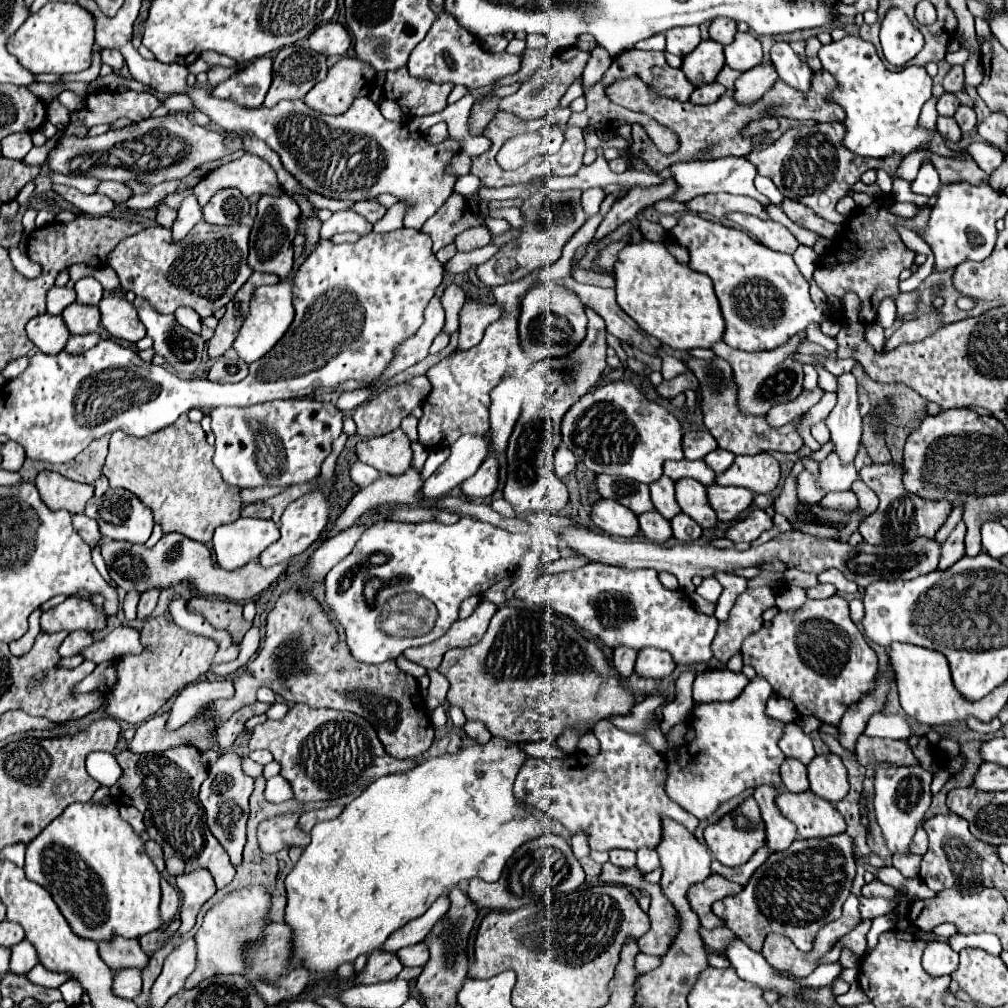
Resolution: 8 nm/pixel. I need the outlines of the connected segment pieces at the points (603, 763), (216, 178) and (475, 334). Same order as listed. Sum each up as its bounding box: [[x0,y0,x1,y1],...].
[[513,721,699,851],[165,153,281,209],[459,301,501,349]]

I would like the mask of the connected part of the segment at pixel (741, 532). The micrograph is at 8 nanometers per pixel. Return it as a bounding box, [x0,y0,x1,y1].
[725,509,773,543]

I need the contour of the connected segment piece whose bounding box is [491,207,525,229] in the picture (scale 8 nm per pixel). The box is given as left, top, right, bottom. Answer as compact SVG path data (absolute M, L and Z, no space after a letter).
M511 207L511 209L499 209L499 211L491 211L491 217L499 217L499 219L505 219L509 221L513 227L521 229L525 225L525 219L521 215L521 211L517 207Z

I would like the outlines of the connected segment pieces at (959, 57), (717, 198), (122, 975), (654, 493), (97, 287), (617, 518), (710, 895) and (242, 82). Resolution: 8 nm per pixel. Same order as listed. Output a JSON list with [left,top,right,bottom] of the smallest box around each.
[[945,47,971,65],[685,193,767,219],[113,968,142,999],[649,475,681,519],[75,277,103,305],[591,499,639,537],[689,875,743,929],[211,57,271,109]]

